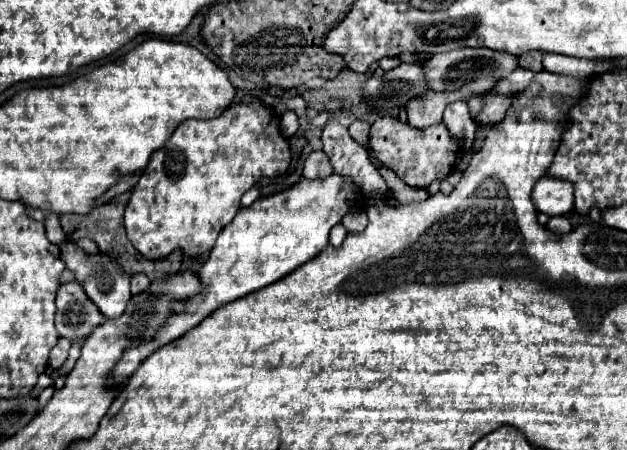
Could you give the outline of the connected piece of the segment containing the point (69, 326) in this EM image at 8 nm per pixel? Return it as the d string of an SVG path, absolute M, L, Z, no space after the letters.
M78 281L60 285L60 293L56 297L56 329L60 337L70 341L84 339L88 333L106 321L100 309L86 295L84 287Z

